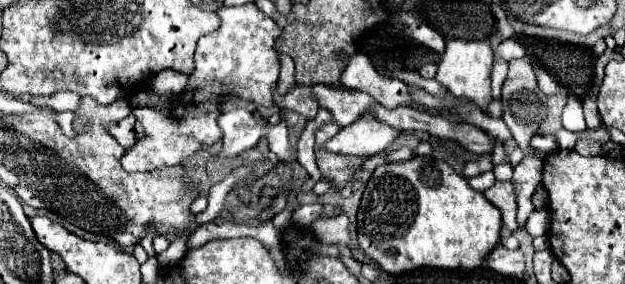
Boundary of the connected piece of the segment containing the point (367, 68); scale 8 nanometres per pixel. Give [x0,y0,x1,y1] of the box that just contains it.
[342,51,410,109]

